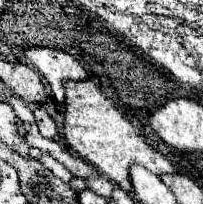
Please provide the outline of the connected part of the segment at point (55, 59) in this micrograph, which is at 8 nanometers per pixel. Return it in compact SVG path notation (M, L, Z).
M42 48L30 56L32 64L38 62L36 70L46 76L46 80L52 86L52 96L58 104L64 102L62 94L62 84L64 80L86 80L88 72L84 66L64 50L54 50L54 48Z

